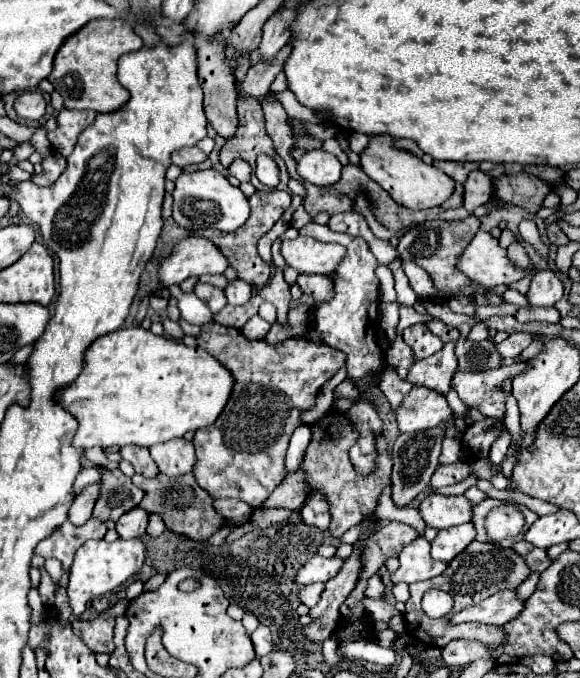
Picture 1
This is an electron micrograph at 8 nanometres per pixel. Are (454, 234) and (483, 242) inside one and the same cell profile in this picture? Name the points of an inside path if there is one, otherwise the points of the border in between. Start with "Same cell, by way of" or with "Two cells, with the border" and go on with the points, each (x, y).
Two cells, with the border (459, 296), (464, 286), (470, 283), (463, 272), (457, 271), (456, 264), (464, 248), (467, 248), (468, 242), (472, 241), (476, 232), (480, 229)

